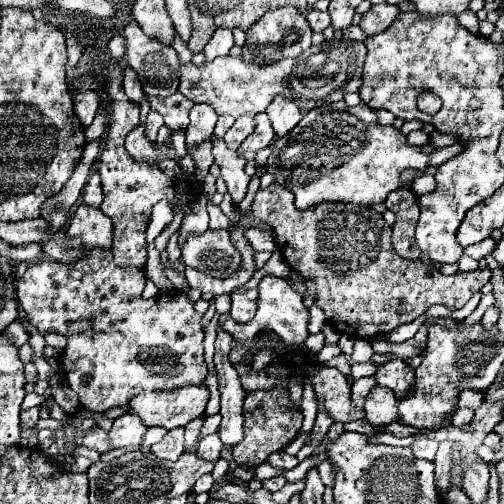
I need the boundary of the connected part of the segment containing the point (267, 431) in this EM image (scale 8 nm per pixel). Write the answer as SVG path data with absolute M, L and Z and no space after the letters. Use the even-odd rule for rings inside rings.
M276 386L270 392L266 392L266 390L264 392L262 390L248 392L248 396L244 400L244 440L232 452L232 458L236 464L256 468L256 466L264 464L272 452L278 452L286 444L290 444L296 438L296 434L300 432L302 414L298 410L290 412L290 410L278 408L276 406L278 394L280 394L280 386Z

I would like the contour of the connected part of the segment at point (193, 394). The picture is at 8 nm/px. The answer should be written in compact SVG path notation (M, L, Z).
M188 384L176 392L142 392L130 402L130 412L138 414L148 426L184 428L190 420L204 414L208 388L204 384Z

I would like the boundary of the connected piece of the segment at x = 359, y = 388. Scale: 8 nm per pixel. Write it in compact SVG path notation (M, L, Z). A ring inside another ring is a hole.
M360 378L360 380L354 380L352 384L352 404L354 406L364 406L364 400L368 396L368 392L376 386L376 380L374 378Z

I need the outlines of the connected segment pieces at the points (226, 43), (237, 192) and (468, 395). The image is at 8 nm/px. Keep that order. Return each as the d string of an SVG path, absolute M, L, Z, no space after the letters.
M218 28L214 32L214 36L210 38L210 42L204 48L204 56L208 62L212 62L218 56L228 56L230 48L234 46L234 38L232 38L232 30L228 28Z
M212 136L212 140L214 140L212 154L214 154L216 164L222 170L222 178L226 182L226 186L228 186L230 196L232 196L232 204L240 204L244 200L244 196L246 196L248 182L250 182L250 176L244 172L246 158L238 158L236 152L228 150L224 140L220 140L216 136Z
M463 390L458 399L458 406L459 408L470 408L475 411L484 403L484 397L482 396L484 395L481 391Z

